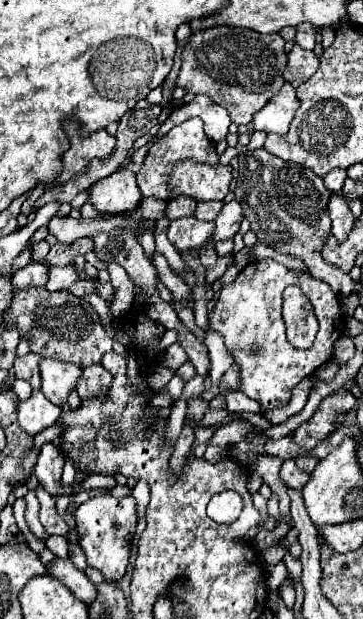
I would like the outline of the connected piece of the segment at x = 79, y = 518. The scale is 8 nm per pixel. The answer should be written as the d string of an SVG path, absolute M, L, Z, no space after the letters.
M101 495L101 497L91 497L89 501L81 503L79 509L75 509L73 513L79 541L87 555L87 563L99 569L107 579L119 581L125 575L125 567L129 559L129 545L137 527L135 505L137 503L133 497L125 497L125 501L119 501L113 495Z

